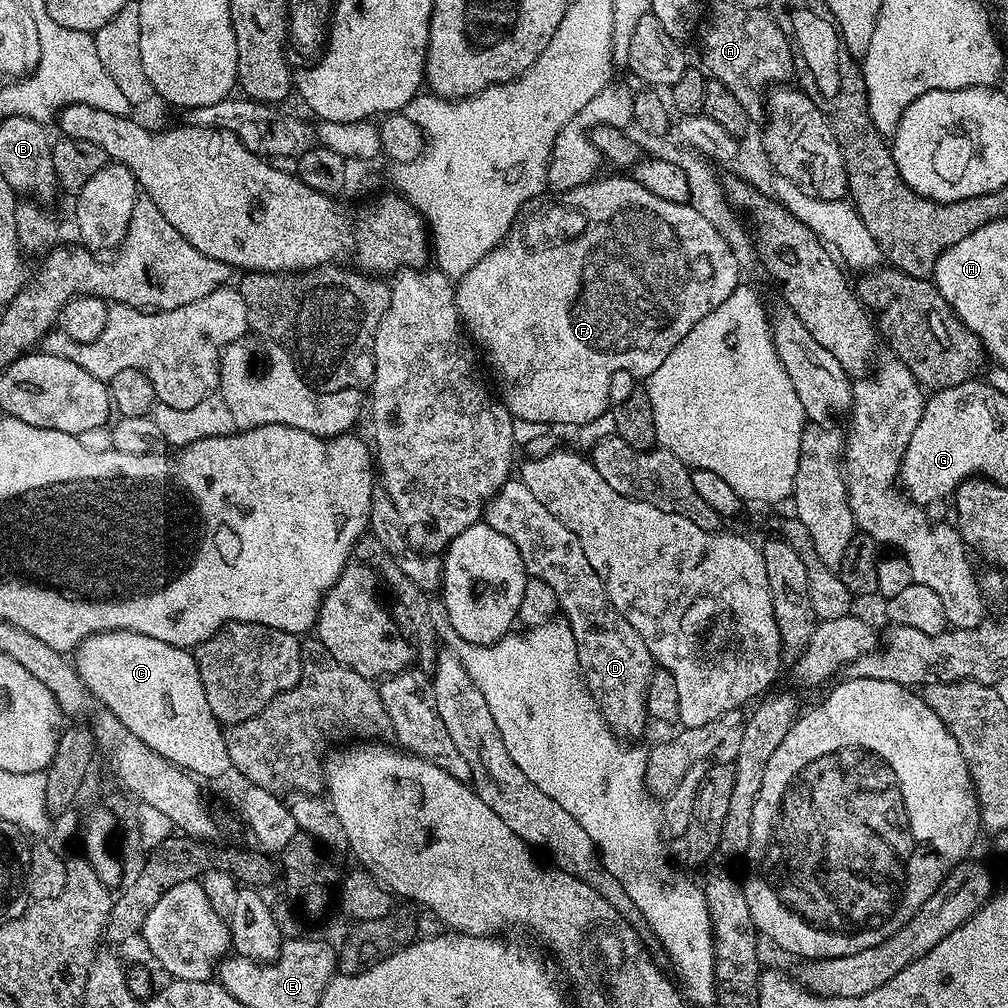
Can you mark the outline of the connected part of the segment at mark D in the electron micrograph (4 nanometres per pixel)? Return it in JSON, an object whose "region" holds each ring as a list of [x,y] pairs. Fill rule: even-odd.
{"region":[[[518,478],[508,479],[484,505],[482,520],[518,546],[524,571],[531,579],[546,582],[546,586],[554,590],[559,611],[574,634],[580,674],[608,729],[622,742],[639,741],[636,739],[650,725],[646,690],[650,686],[654,661],[646,642],[642,642],[642,634],[638,634],[610,602],[602,578],[598,578],[586,558],[586,550],[582,550],[582,542],[578,542]]]}

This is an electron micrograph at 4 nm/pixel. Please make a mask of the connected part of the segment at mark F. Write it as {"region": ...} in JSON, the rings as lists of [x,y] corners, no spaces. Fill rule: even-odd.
{"region":[[[612,175],[616,176],[608,176],[605,180],[593,178],[574,190],[541,194],[529,200],[516,215],[511,230],[504,235],[504,241],[486,253],[466,275],[459,277],[455,285],[456,308],[460,312],[463,327],[482,352],[484,347],[484,352],[500,379],[499,395],[502,403],[517,421],[579,426],[609,411],[608,395],[612,392],[612,375],[615,372],[629,372],[640,378],[654,374],[654,370],[666,362],[666,354],[670,354],[670,350],[682,342],[684,333],[694,330],[695,324],[702,322],[702,318],[714,310],[714,306],[722,306],[722,302],[726,302],[726,298],[730,298],[730,294],[741,283],[742,271],[723,235],[714,226],[710,226],[690,203],[666,201],[646,190],[631,175]]]}

